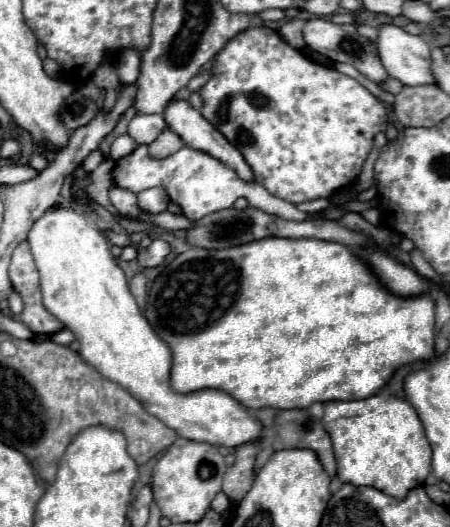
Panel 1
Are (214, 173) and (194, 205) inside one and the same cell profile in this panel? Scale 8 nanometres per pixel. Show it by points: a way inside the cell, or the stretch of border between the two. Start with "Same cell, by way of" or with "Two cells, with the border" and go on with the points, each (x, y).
Same cell, by way of (195, 205)

